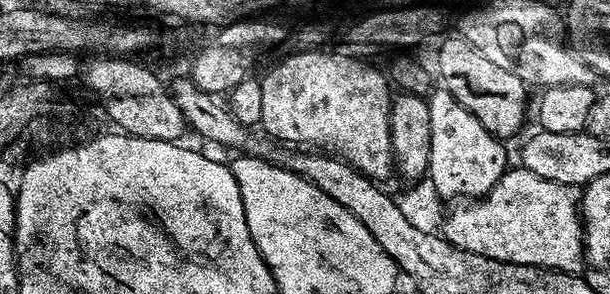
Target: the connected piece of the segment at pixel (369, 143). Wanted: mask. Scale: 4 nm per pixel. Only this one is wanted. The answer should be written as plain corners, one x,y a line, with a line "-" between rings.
299,49
296,55
291,55
288,59
283,59
267,76
261,79
261,117
263,118
261,127
266,134
273,139
278,139
287,145
314,145
324,152
330,153
338,158
344,159
349,166
357,169
362,175
368,175
373,180
384,181
395,171
395,155
391,152
391,126
389,125
389,113
391,112
391,101
393,98
392,88
389,86
389,79
375,67
370,67
370,62
359,57
347,55
334,55
328,49

